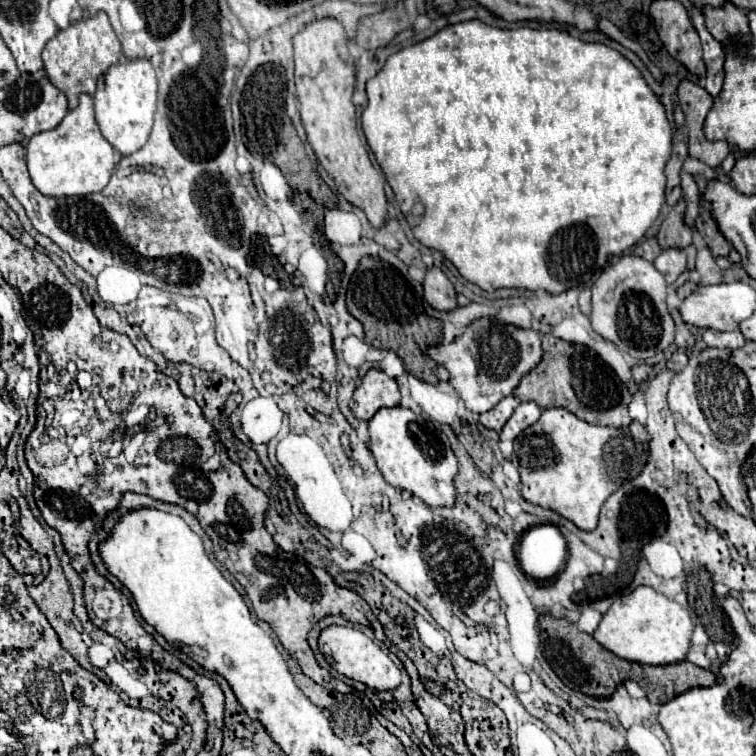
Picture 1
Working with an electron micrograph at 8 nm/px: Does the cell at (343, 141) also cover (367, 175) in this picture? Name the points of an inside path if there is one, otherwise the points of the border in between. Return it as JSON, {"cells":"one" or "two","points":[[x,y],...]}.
{"cells":"one","points":[[350,161],[356,176]]}

